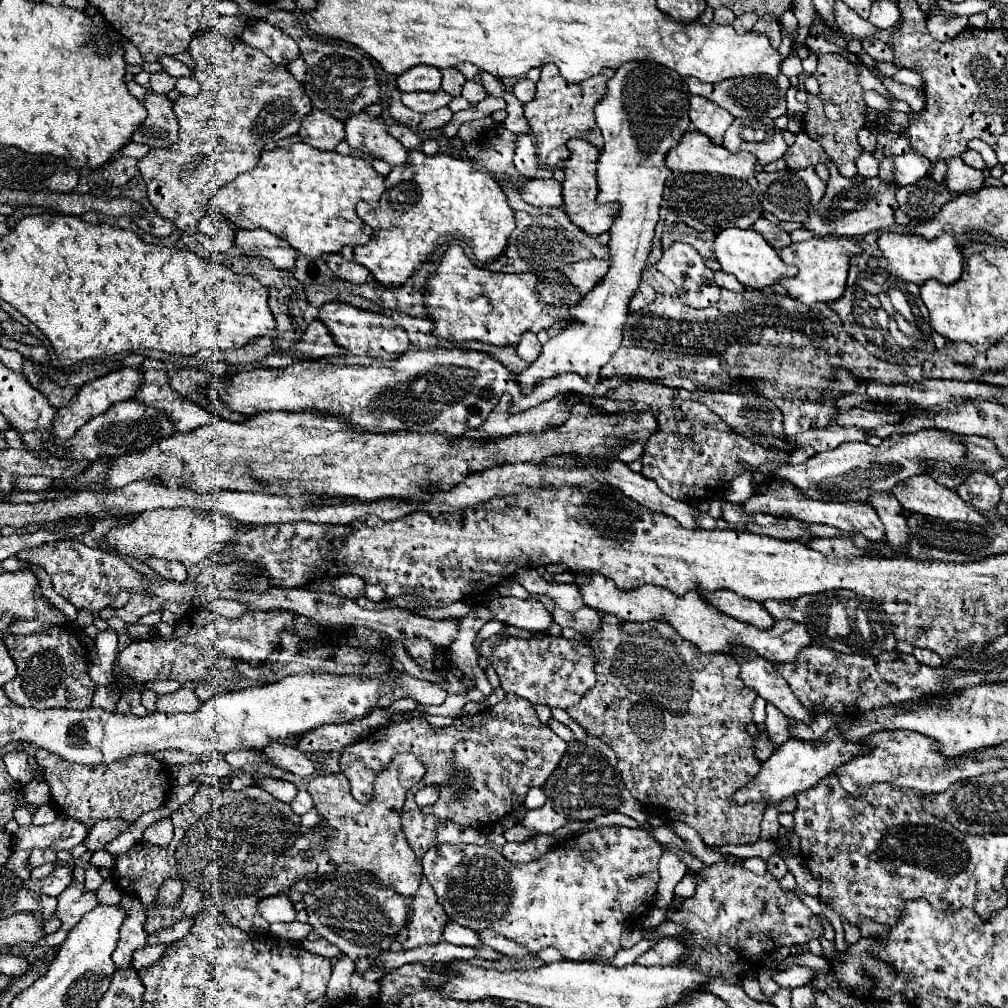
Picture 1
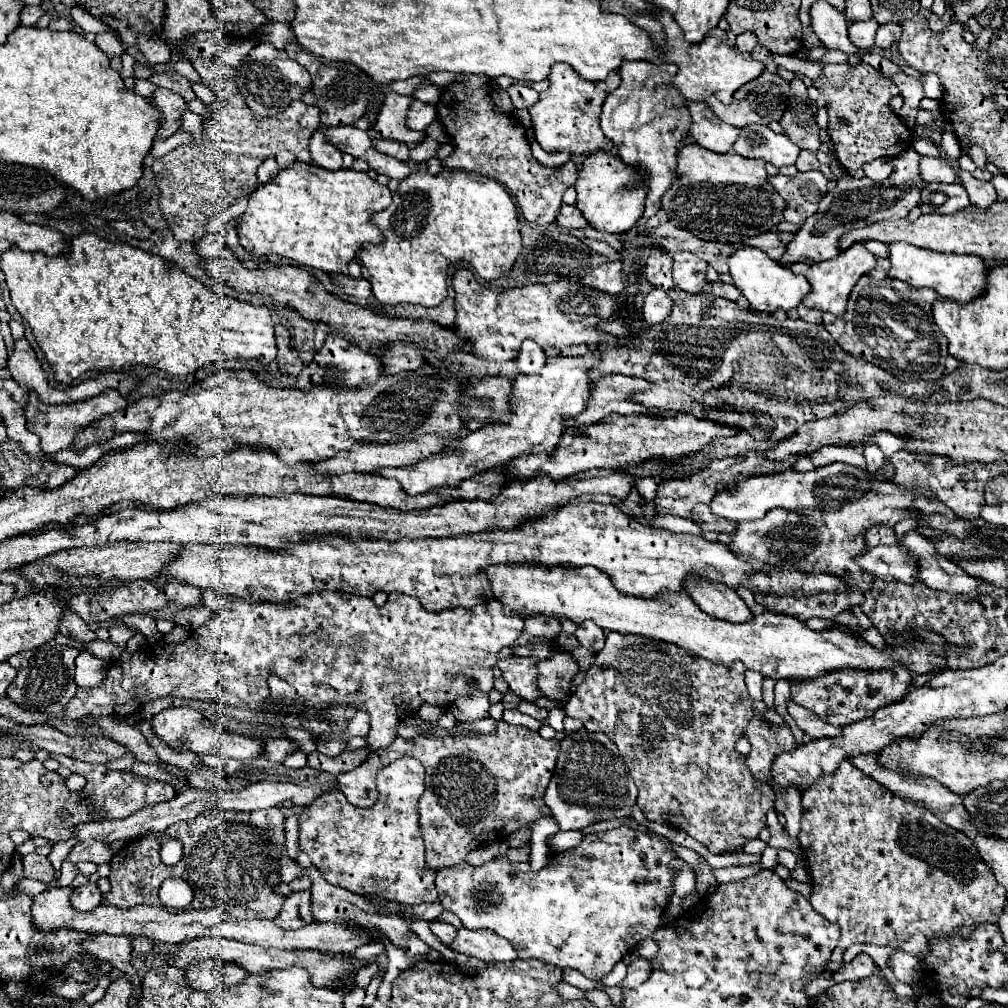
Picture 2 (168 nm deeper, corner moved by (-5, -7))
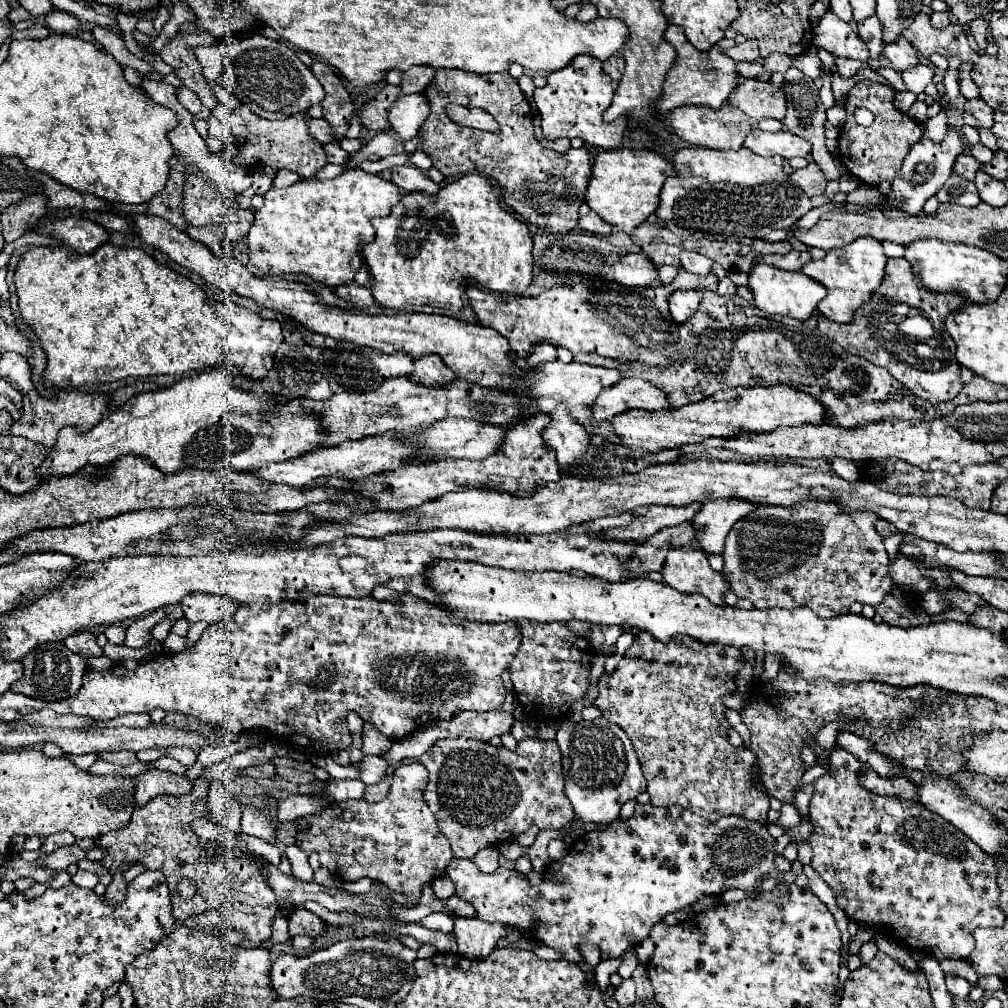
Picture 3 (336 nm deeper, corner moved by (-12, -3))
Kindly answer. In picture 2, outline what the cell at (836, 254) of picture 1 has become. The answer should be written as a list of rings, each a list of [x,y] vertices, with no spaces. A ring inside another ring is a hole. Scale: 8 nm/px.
[[[852,244],[848,250],[840,252],[836,258],[826,260],[826,262],[818,262],[818,264],[792,264],[788,266],[792,272],[802,274],[808,278],[812,292],[808,294],[808,298],[804,298],[804,306],[806,308],[816,308],[822,312],[830,312],[834,316],[842,316],[846,312],[846,302],[848,296],[852,292],[852,288],[856,286],[856,282],[860,280],[860,276],[868,274],[870,270],[876,268],[876,256],[870,254],[864,244]]]

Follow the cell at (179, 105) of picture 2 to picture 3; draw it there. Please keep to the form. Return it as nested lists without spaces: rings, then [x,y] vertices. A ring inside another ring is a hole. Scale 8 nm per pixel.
[[[181,86],[181,88],[177,88],[177,100],[195,116],[195,118],[203,118],[203,120],[207,120],[209,118],[209,110],[199,102],[199,98],[191,92],[191,90],[187,90],[185,86]]]

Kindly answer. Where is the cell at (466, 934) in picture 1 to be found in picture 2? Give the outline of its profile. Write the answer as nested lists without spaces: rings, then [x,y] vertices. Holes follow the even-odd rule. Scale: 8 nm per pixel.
[[[430,920],[430,930],[442,940],[442,942],[450,942],[454,936],[456,936],[456,928],[450,926],[450,924],[444,924],[440,920]]]

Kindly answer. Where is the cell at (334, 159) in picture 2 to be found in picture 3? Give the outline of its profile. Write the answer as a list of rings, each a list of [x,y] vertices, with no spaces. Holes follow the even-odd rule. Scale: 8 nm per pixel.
[[[331,142],[331,144],[325,144],[323,148],[325,148],[325,154],[327,154],[327,162],[331,162],[331,164],[343,164],[349,158],[349,154],[339,144]]]

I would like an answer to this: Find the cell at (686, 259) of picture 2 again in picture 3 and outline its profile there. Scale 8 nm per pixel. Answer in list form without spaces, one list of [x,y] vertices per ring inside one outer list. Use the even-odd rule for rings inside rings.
[[[683,250],[681,252],[681,266],[687,270],[687,272],[693,272],[693,274],[699,274],[699,276],[707,276],[713,268],[713,260],[709,260],[707,256],[699,254],[699,252],[689,252],[689,250]]]

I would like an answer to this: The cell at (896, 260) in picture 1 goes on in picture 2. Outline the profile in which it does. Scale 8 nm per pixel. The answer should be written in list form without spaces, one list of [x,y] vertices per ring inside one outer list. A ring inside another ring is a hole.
[[[894,242],[890,244],[890,278],[902,280],[910,284],[912,288],[932,288],[942,298],[954,300],[954,302],[970,302],[972,298],[978,298],[986,290],[986,272],[988,266],[980,256],[972,254],[940,254],[924,248],[916,248],[906,242]]]

